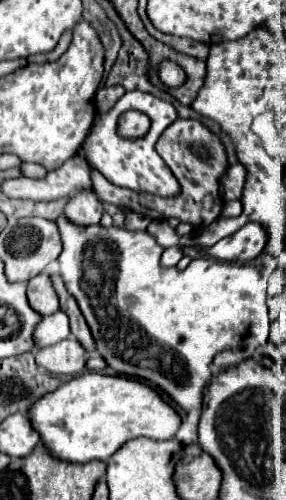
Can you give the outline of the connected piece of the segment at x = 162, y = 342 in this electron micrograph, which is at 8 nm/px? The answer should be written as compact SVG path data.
M60 217L58 221L58 229L62 235L62 243L64 249L58 257L60 263L60 275L64 279L64 285L68 289L68 293L72 293L72 297L76 297L76 303L80 305L80 311L84 313L84 319L88 321L88 327L92 331L92 337L96 341L96 351L104 357L104 361L108 363L108 367L112 367L116 373L138 379L138 381L146 381L150 385L160 387L164 393L170 395L172 401L176 401L184 411L202 411L204 409L204 389L210 385L212 381L212 359L228 349L242 349L244 341L250 333L250 325L252 325L252 309L254 305L250 303L250 295L256 293L256 305L266 299L266 275L250 265L250 263L238 263L238 261L216 261L216 259L192 259L190 265L180 271L176 267L162 267L160 265L160 255L162 255L162 247L156 243L156 239L148 233L148 231L128 231L122 227L110 227L104 229L100 225L92 225L92 227L78 227L70 221L66 221L64 217Z

